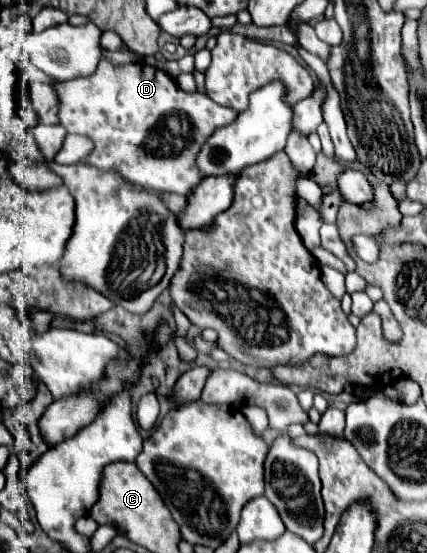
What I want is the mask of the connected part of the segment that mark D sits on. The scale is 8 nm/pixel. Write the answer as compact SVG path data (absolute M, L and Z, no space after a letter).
M106 57L100 59L98 69L88 77L78 77L70 81L50 83L58 95L58 123L68 131L82 137L88 137L94 143L92 153L84 163L100 167L100 171L116 171L122 179L142 189L170 191L186 195L200 181L202 175L194 165L194 157L200 151L206 137L216 129L224 127L236 119L236 111L222 107L212 99L196 93L184 93L168 73L148 63L130 63L114 65Z

